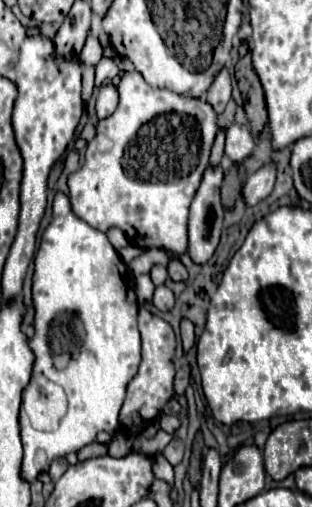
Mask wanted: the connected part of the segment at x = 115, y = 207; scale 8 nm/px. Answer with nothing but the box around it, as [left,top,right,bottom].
[68,72,218,256]

